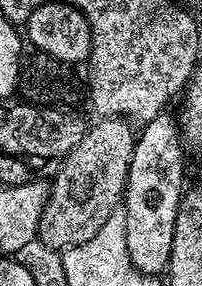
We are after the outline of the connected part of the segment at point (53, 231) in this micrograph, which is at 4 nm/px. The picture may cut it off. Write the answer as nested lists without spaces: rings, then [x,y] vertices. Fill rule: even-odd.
[[[101,117],[96,121],[100,122],[94,123],[93,126],[91,123],[85,129],[82,144],[78,144],[78,148],[74,148],[74,152],[70,152],[70,156],[66,156],[62,168],[50,182],[48,203],[42,212],[38,240],[42,244],[46,244],[46,248],[57,252],[66,251],[71,246],[78,244],[86,244],[86,240],[90,240],[90,236],[94,236],[98,232],[98,228],[102,228],[102,224],[106,224],[106,220],[110,220],[112,213],[121,209],[124,200],[124,189],[128,183],[132,153],[138,137],[137,131],[134,129],[133,123],[126,118]]]

